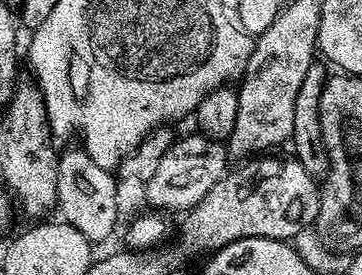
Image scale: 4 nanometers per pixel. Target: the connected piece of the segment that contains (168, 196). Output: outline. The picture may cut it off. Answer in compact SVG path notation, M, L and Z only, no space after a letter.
M199 132L188 134L185 138L177 137L166 156L158 160L158 169L154 176L150 176L150 180L143 183L144 198L152 205L149 207L160 212L187 212L194 204L198 204L198 200L202 200L202 196L206 196L206 192L210 192L210 188L214 188L214 184L218 184L229 166L228 148L223 141L216 141Z

